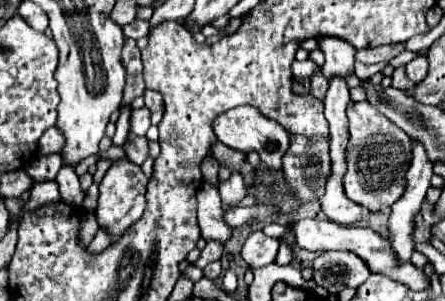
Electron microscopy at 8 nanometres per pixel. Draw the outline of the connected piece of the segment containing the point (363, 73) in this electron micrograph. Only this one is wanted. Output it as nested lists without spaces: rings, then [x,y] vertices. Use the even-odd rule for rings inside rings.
[[[356,61],[354,65],[354,73],[362,81],[370,79],[376,73],[380,73],[386,66],[388,62],[380,62],[374,65],[366,65],[361,62]]]

